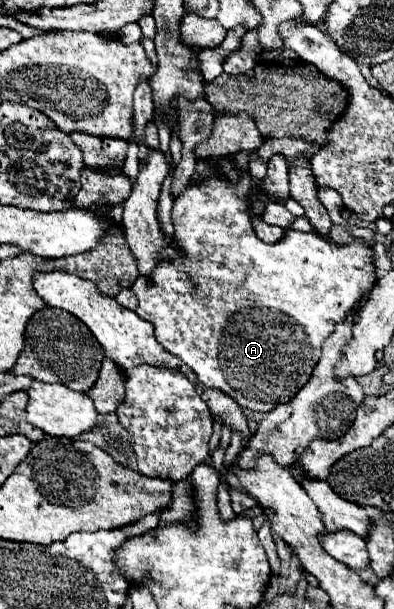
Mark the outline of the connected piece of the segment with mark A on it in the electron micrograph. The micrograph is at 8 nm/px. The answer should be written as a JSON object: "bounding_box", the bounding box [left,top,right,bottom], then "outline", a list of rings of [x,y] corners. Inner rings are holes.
{"bounding_box":[132,152,376,414],"outline":[[[240,152],[230,156],[238,169],[242,172],[242,180],[238,184],[228,182],[222,176],[204,176],[204,172],[196,171],[192,177],[191,184],[174,200],[174,208],[172,208],[172,222],[174,222],[174,248],[176,248],[176,260],[166,260],[166,262],[158,262],[156,268],[148,274],[148,276],[140,276],[134,284],[132,284],[132,292],[138,298],[138,316],[152,322],[158,334],[158,340],[162,342],[162,346],[166,346],[166,350],[174,356],[178,356],[184,364],[188,364],[196,376],[200,378],[200,382],[204,386],[210,388],[218,388],[226,394],[230,394],[242,408],[252,410],[252,412],[262,412],[268,414],[270,410],[274,410],[274,406],[284,404],[288,400],[292,400],[296,396],[296,392],[308,382],[318,358],[320,358],[320,346],[324,342],[324,338],[328,338],[334,332],[334,324],[342,322],[342,316],[346,316],[346,312],[354,306],[358,306],[362,302],[362,298],[366,298],[366,294],[372,290],[374,282],[376,282],[376,268],[372,266],[372,250],[368,246],[362,246],[360,242],[352,242],[352,244],[332,244],[326,242],[322,236],[318,234],[308,234],[308,232],[296,232],[296,230],[288,230],[278,242],[268,244],[262,242],[252,228],[250,222],[250,208],[248,208],[248,197],[252,188],[252,179],[249,174],[248,166],[246,166],[246,154],[248,152]]]}

